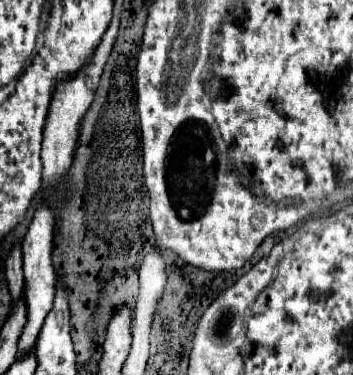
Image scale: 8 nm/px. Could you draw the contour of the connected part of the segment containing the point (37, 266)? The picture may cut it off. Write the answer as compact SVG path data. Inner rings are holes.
M38 209L28 233L22 243L22 253L24 253L24 293L26 293L26 325L22 329L22 335L18 339L18 359L24 357L38 339L38 333L42 329L42 323L46 315L52 309L54 303L54 293L56 293L56 271L52 267L52 215L48 209Z

